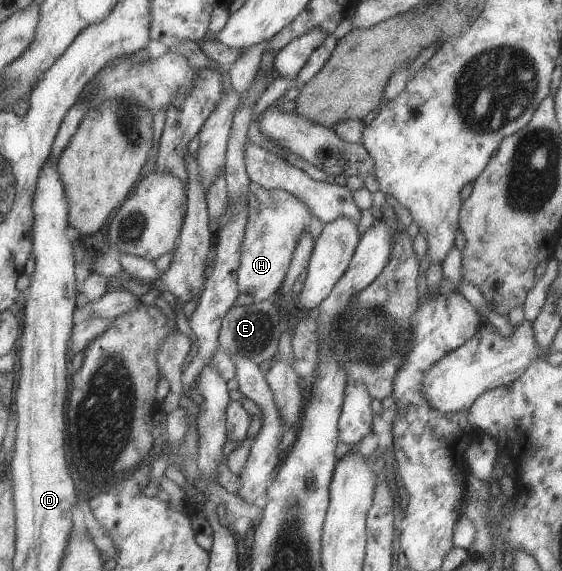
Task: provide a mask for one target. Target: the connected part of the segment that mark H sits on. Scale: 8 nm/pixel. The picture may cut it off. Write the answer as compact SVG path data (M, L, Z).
M253 183L249 184L248 208L235 281L237 293L245 293L253 302L258 302L271 299L279 291L291 261L291 253L308 226L311 215L307 205L303 205L297 197L293 197L287 191L265 189Z

